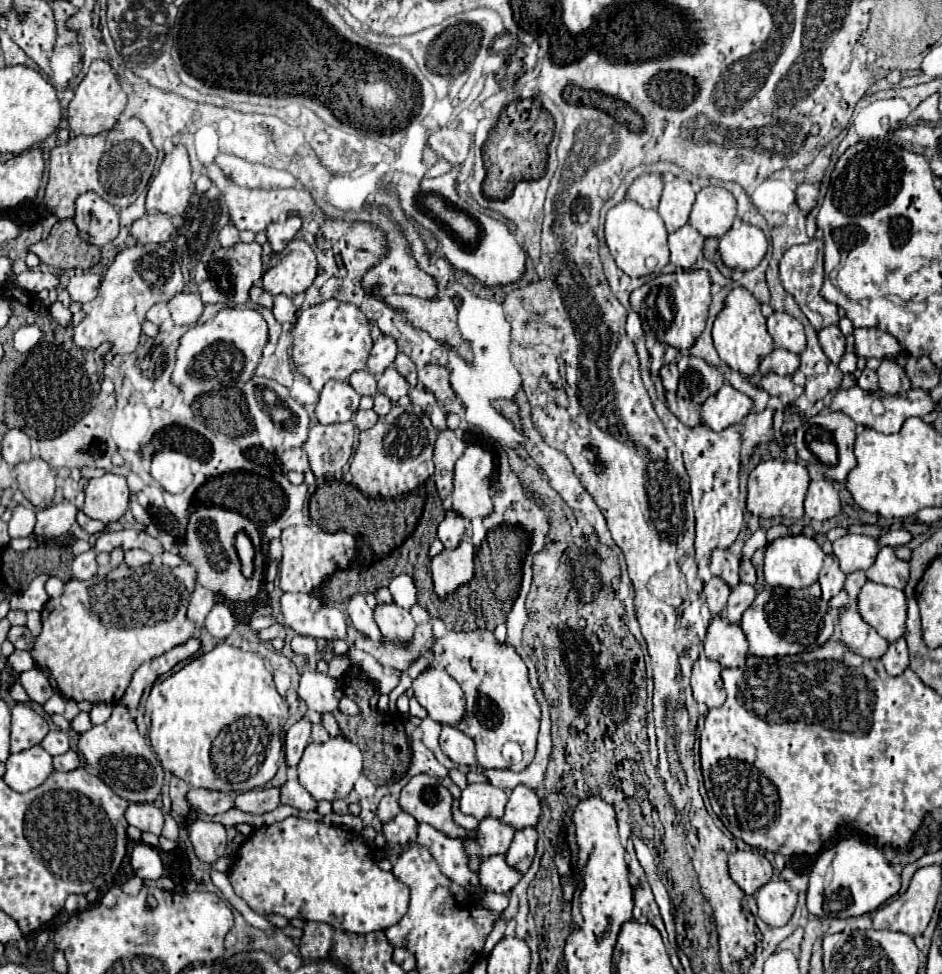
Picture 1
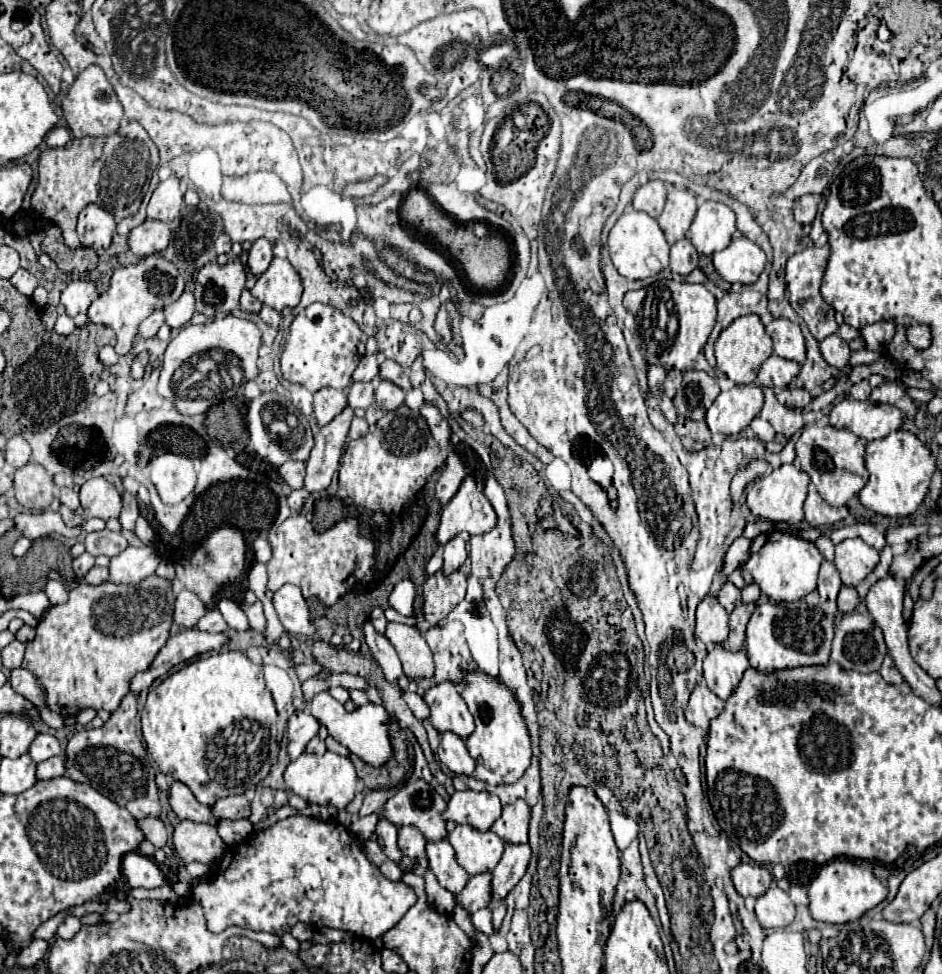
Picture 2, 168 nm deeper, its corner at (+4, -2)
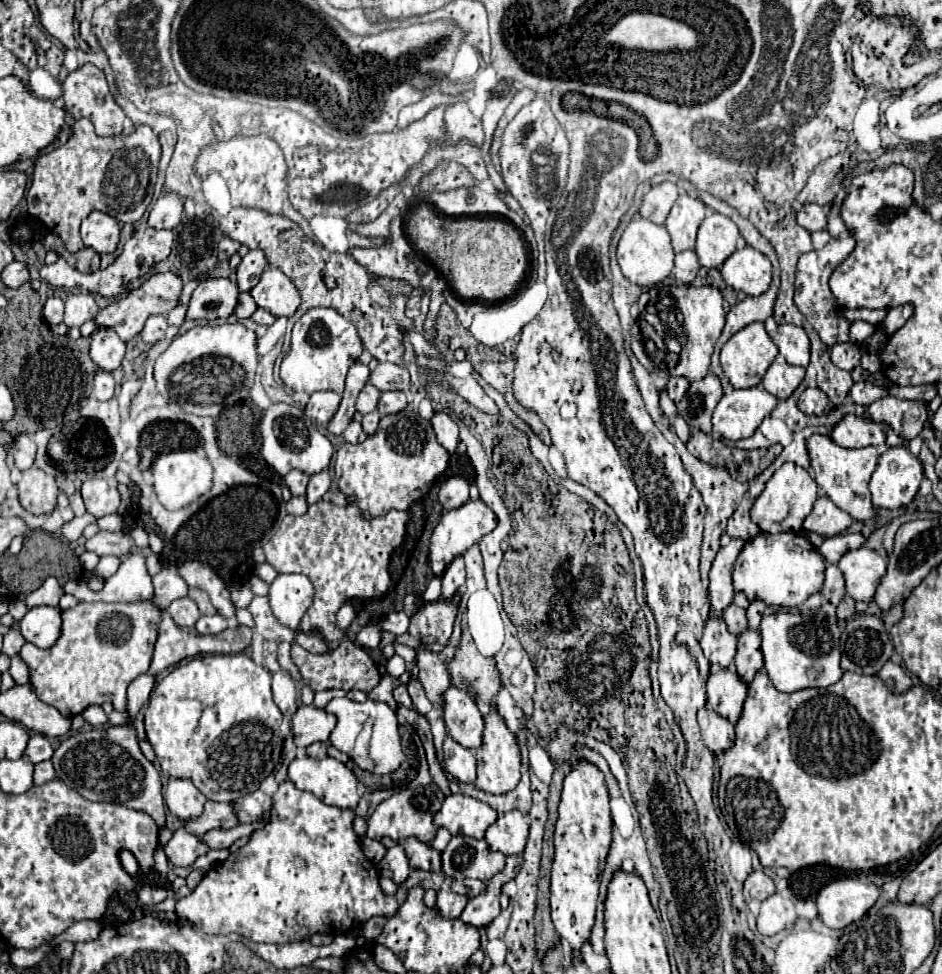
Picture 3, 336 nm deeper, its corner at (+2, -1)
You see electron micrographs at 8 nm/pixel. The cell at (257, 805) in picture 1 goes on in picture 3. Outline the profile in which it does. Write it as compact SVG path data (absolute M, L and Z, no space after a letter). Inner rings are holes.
M205 802L205 810L201 816L197 818L189 818L183 820L183 826L187 832L195 834L195 836L203 836L205 832L213 830L213 828L233 828L237 826L239 820L235 820L235 810L231 808L231 804L221 804L221 802Z

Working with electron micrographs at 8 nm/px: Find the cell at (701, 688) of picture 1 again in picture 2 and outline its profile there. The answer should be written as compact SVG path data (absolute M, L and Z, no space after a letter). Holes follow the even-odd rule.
M699 679L697 685L695 685L695 689L693 689L693 693L691 693L691 697L689 697L689 705L687 705L687 709L685 709L685 717L687 717L693 725L697 725L699 729L703 729L703 731L707 733L709 721L721 713L723 705L725 705L725 701L721 701L721 699L705 685L705 681Z

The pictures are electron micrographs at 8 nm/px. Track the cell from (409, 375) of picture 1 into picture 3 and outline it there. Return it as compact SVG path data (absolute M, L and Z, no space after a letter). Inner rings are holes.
M379 362L371 370L369 382L379 392L387 392L387 390L403 390L403 392L407 392L409 386L411 386L407 368L403 368L399 364L393 364L393 362Z

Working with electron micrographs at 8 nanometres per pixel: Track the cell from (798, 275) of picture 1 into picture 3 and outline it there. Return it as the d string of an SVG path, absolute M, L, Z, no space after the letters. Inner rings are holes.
M843 236L843 238L835 238L831 240L823 250L811 250L805 252L799 258L797 264L797 280L795 280L795 306L799 308L799 312L807 318L807 322L817 330L819 338L827 344L827 346L835 346L839 342L847 342L849 340L849 326L851 322L843 316L843 308L839 306L839 302L835 300L835 296L829 290L829 278L831 272L855 250L855 238L853 236Z

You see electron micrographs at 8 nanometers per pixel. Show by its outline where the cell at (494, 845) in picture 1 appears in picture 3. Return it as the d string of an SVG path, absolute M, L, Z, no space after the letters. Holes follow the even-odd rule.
M453 836L447 848L441 852L441 872L447 880L479 878L491 880L505 866L501 852L491 852L485 840L469 836Z

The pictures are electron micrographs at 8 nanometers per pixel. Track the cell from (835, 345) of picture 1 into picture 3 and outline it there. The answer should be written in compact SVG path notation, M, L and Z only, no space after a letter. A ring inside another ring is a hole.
M843 342L843 344L835 344L831 348L831 360L837 368L841 370L853 370L859 366L861 362L861 350L857 344L853 342Z

